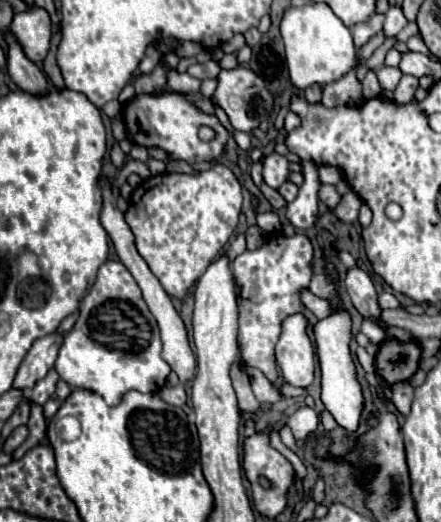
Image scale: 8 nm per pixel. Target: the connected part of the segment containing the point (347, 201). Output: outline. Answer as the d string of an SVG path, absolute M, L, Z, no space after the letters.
M347 192L341 196L341 202L335 206L333 214L337 216L337 220L345 222L345 224L353 224L357 222L357 214L359 214L359 198L353 192Z

